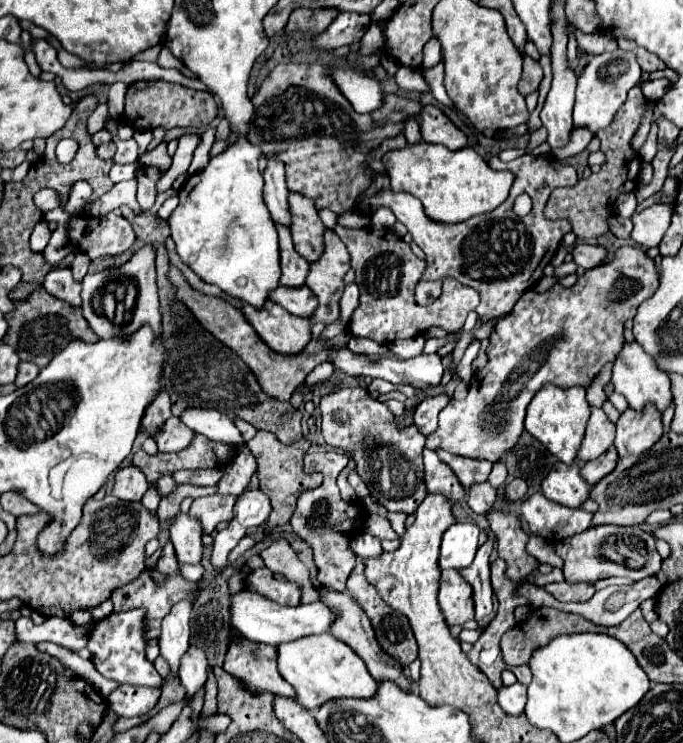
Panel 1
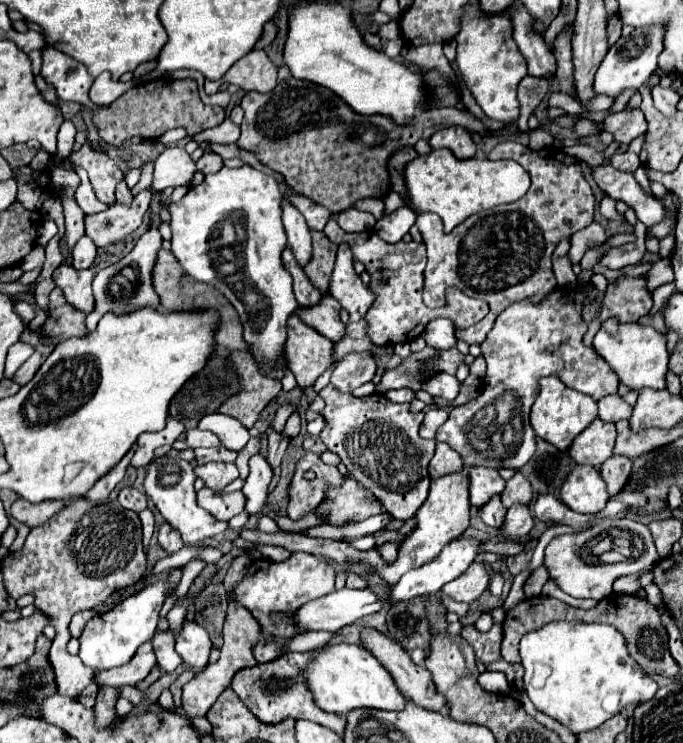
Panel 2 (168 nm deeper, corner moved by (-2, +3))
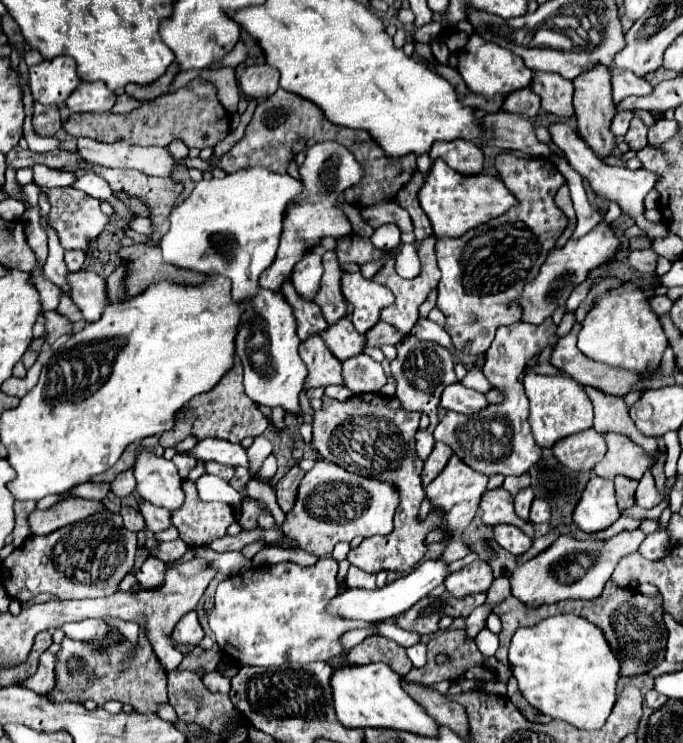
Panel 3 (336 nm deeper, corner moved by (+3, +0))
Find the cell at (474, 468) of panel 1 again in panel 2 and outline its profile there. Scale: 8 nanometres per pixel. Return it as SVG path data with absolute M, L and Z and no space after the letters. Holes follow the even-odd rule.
M468 466L468 490L470 490L470 504L480 508L486 504L494 494L504 490L504 480L500 478L498 470L484 468L484 466Z

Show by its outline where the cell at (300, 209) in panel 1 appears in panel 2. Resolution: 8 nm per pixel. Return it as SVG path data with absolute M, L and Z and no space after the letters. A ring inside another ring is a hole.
M310 230L312 232L312 258L304 266L306 276L310 282L324 294L328 290L328 280L334 268L334 258L336 258L336 244L326 238L324 232Z

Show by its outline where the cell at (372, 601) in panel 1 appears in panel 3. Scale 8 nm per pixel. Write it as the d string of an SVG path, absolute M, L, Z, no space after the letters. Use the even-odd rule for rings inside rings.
M447 591L439 597L425 597L417 601L409 611L399 615L395 619L395 625L407 631L415 631L419 635L423 633L435 633L437 623L443 615L453 615L453 617L467 617L475 607L483 605L487 599L485 593L471 595L467 599L457 599L451 597Z

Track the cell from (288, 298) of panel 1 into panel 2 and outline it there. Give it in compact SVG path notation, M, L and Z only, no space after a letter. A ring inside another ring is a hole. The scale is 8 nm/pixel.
M322 294L322 300L314 304L314 308L296 308L296 314L332 342L344 336L344 324L340 322L340 304L328 294Z

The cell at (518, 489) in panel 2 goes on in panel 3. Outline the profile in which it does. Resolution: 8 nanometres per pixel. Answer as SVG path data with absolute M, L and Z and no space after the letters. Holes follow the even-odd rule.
M523 473L523 475L519 475L519 477L505 477L503 487L505 487L511 495L517 495L521 489L529 487L529 473Z

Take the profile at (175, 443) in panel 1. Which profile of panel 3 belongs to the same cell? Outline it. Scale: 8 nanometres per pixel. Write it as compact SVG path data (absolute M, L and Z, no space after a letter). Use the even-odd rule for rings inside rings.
M213 437L203 439L189 451L189 455L199 457L203 461L217 461L217 463L225 463L231 467L249 469L249 459L247 459L247 453L243 451L243 447L227 443L223 439L213 439Z

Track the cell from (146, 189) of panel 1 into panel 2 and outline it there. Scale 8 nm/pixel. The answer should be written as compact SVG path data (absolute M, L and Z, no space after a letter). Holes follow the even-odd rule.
M142 190L140 194L134 196L134 202L128 208L112 206L108 210L110 218L106 218L106 210L86 216L86 236L90 236L98 248L124 240L128 234L140 228L142 216L148 210L150 198L152 198L152 192Z

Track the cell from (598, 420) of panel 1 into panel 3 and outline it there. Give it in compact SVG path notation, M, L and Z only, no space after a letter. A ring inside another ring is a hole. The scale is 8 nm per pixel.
M587 429L561 439L551 447L553 455L573 471L591 471L605 455L607 445L601 433Z

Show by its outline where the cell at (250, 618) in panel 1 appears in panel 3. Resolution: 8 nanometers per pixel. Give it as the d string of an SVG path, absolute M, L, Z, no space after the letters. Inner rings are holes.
M429 559L423 561L421 565L417 565L409 575L397 579L391 585L385 585L383 589L347 589L345 593L339 593L335 599L331 599L327 611L331 615L341 615L345 619L363 619L363 621L385 621L385 619L393 619L395 615L401 615L403 611L407 611L409 607L413 607L419 599L427 597L437 585L441 585L447 577L447 563L439 561L439 559Z

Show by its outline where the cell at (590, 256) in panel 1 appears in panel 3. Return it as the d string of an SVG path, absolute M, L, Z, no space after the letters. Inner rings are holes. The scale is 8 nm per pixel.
M631 251L629 253L629 263L633 269L641 273L655 273L657 267L657 253L655 251Z

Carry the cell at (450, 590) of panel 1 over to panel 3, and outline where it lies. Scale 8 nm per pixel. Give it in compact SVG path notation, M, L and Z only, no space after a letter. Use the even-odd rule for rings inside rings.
M475 559L473 563L465 565L463 569L451 573L445 579L445 587L453 597L465 597L471 593L485 593L493 583L493 573L491 567L481 561Z

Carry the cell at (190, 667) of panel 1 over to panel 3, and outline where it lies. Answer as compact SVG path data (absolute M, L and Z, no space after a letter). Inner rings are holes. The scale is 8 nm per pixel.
M189 611L185 613L179 623L173 629L173 637L179 643L187 643L187 645L199 645L199 641L203 639L203 629L197 621L197 611Z

